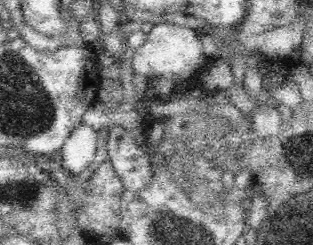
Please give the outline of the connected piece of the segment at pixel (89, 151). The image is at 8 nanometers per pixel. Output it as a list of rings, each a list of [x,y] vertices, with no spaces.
[[[81,123],[70,132],[68,139],[63,143],[62,166],[73,176],[83,172],[95,158],[97,132],[95,128]]]

